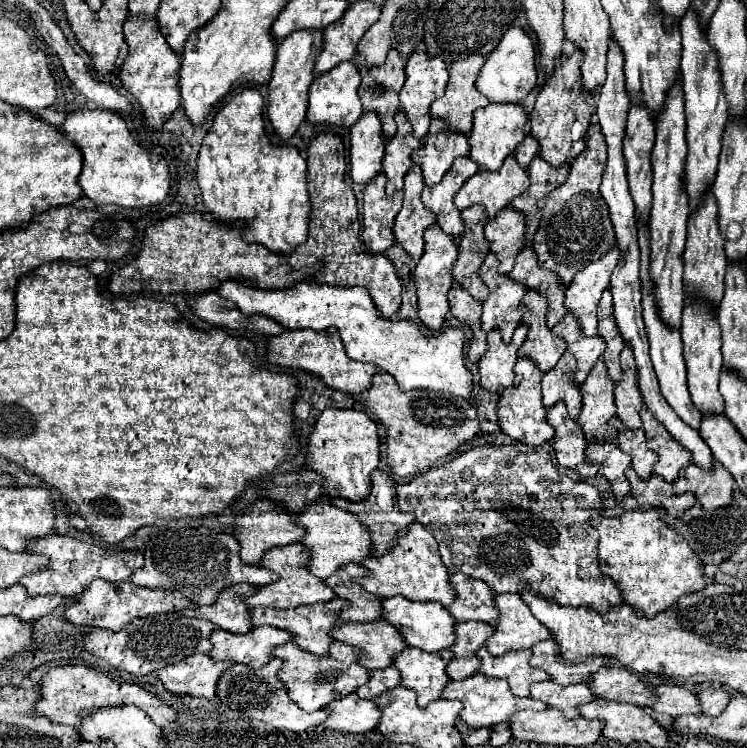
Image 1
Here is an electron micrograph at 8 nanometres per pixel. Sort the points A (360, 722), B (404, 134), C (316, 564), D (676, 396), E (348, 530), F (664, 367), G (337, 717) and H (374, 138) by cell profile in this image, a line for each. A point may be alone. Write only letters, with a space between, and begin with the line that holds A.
A G
B
C E
D F
H

